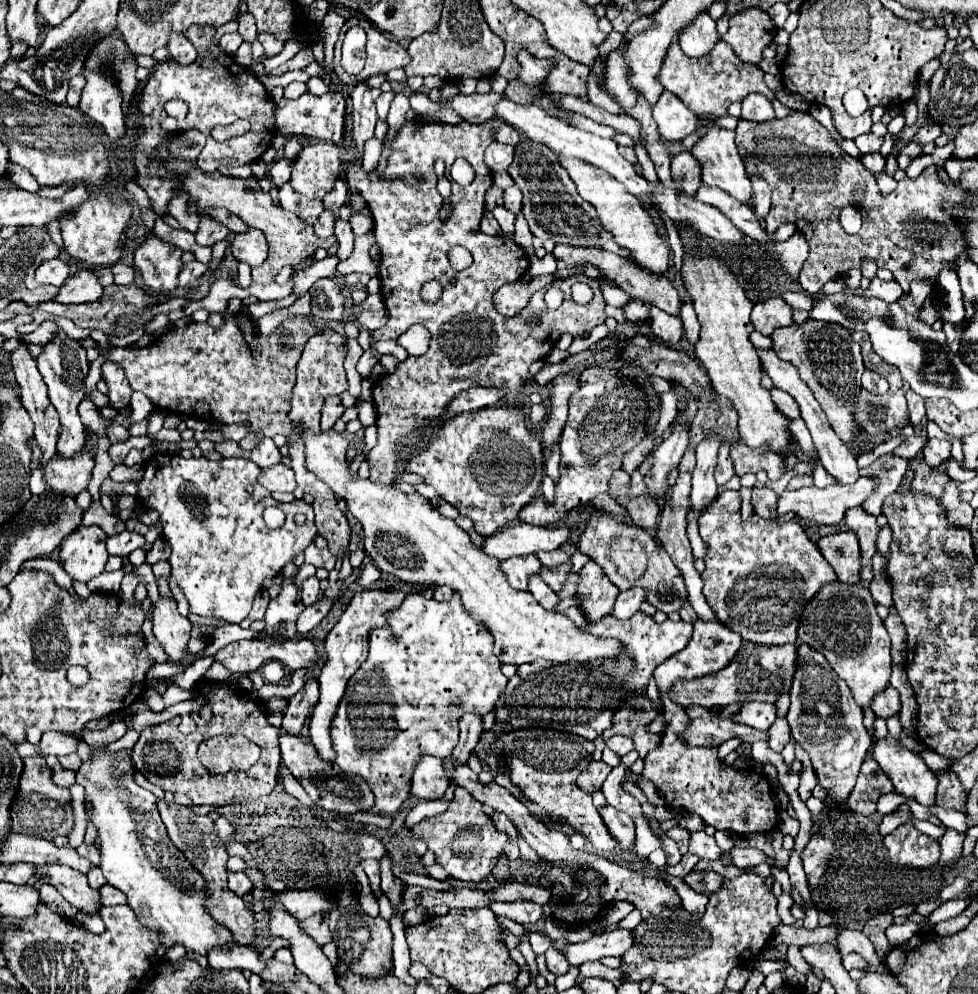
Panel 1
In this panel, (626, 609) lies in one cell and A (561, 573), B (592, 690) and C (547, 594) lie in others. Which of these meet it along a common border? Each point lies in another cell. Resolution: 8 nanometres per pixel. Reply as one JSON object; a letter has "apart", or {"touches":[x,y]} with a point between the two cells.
{"A":"apart","B":{"touches":[626,618]},"C":"apart"}

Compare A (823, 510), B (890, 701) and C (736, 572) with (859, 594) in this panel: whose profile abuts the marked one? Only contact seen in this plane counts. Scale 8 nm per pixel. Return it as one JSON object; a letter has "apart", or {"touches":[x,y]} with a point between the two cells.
{"A":"apart","B":{"touches":[878,694]},"C":{"touches":[805,607]}}

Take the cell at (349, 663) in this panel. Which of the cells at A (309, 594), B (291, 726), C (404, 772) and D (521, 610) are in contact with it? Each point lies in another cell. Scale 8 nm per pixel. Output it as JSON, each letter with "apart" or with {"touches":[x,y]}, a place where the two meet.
{"A":"apart","B":{"touches":[318,698]},"C":{"touches":[358,668]},"D":{"touches":[411,583]}}

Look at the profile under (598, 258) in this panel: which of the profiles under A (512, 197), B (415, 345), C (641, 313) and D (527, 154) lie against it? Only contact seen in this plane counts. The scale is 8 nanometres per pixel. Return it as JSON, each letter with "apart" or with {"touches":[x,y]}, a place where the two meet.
{"A":"apart","B":"apart","C":{"touches":[641,299]},"D":{"touches":[579,246]}}

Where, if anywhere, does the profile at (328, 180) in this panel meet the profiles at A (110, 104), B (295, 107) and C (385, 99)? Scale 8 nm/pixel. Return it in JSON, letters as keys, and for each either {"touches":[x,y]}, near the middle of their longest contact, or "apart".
{"A":"apart","B":{"touches":[324,139]},"C":"apart"}

